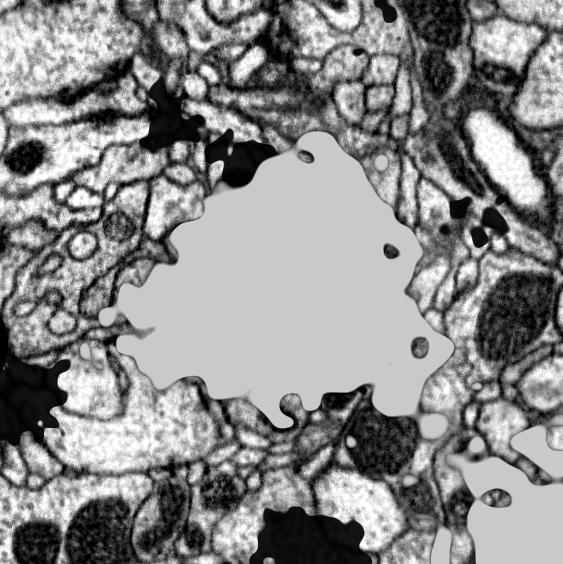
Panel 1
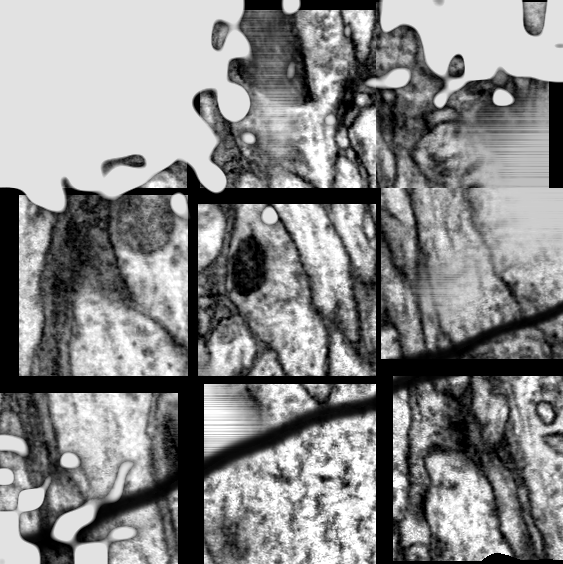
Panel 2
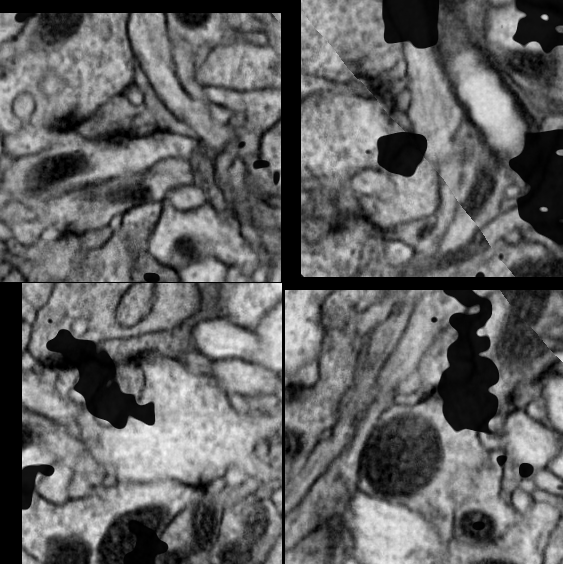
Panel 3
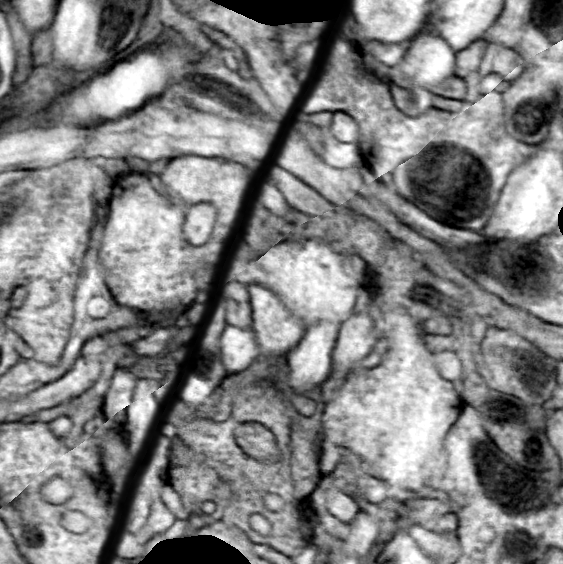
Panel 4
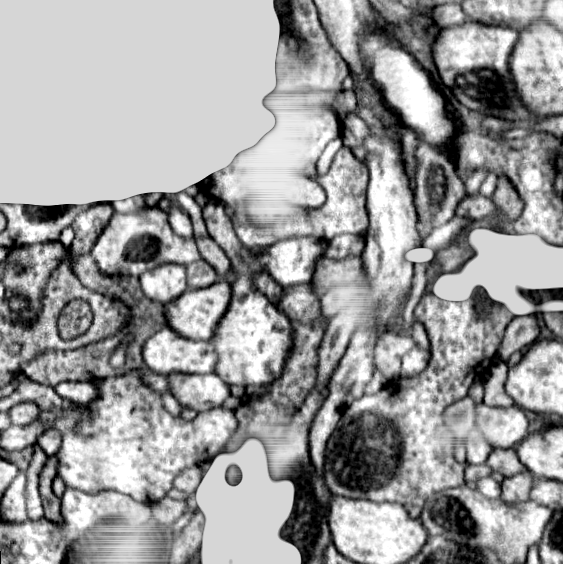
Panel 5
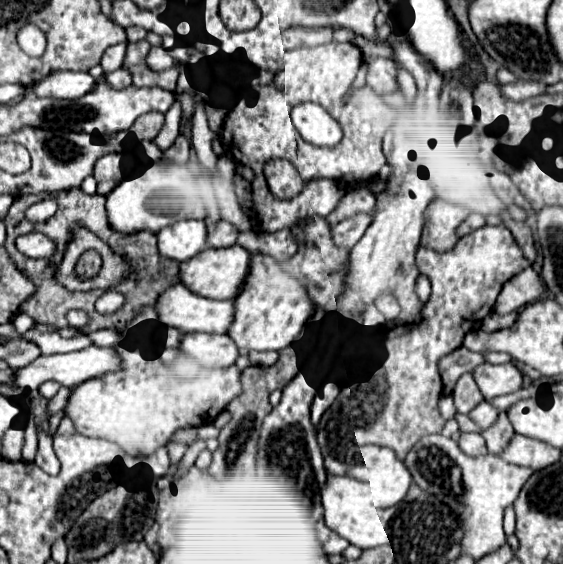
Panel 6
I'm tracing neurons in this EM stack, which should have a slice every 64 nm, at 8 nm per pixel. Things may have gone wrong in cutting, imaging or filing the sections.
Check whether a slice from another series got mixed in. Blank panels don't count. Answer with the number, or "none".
2

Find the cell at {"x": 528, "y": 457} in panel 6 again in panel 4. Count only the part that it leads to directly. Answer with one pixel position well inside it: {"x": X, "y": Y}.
{"x": 518, "y": 9}

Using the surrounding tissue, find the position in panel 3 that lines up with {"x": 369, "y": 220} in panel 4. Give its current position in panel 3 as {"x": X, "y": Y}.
{"x": 354, "y": 386}

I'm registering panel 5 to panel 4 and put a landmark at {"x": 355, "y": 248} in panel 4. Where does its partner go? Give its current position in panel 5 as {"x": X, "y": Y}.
{"x": 283, "y": 373}

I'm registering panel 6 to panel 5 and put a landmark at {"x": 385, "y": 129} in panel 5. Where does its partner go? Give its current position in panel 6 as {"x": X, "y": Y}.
{"x": 408, "y": 72}

